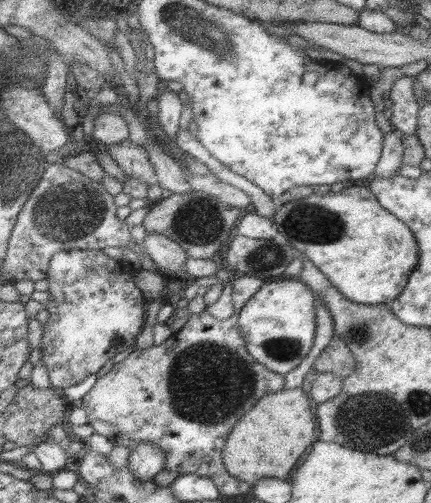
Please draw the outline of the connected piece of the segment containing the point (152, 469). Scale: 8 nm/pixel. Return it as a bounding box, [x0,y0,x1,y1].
[128,441,166,480]

